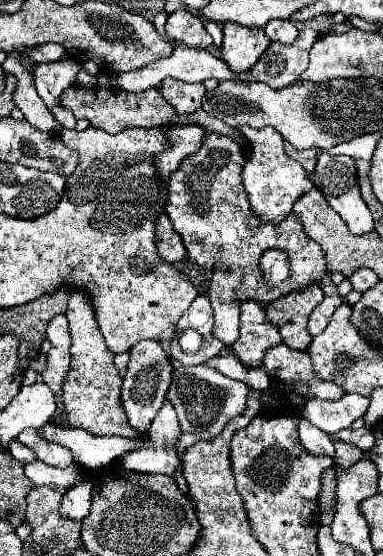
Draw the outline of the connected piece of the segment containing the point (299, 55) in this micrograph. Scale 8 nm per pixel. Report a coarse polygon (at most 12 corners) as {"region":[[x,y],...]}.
{"region":[[319,31],[271,43],[241,81],[283,89],[299,81]]}

